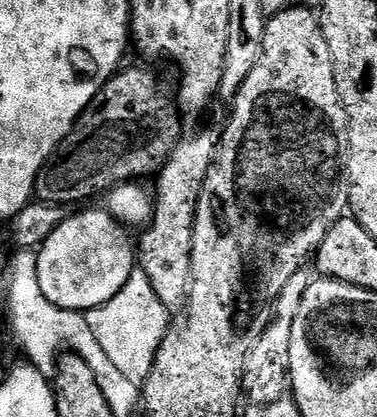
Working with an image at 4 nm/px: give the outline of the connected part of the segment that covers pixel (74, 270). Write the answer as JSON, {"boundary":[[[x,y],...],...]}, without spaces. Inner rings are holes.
{"boundary":[[[104,208],[66,216],[36,251],[43,296],[59,308],[82,312],[99,308],[114,298],[135,269],[135,246],[125,234],[126,227]]]}

